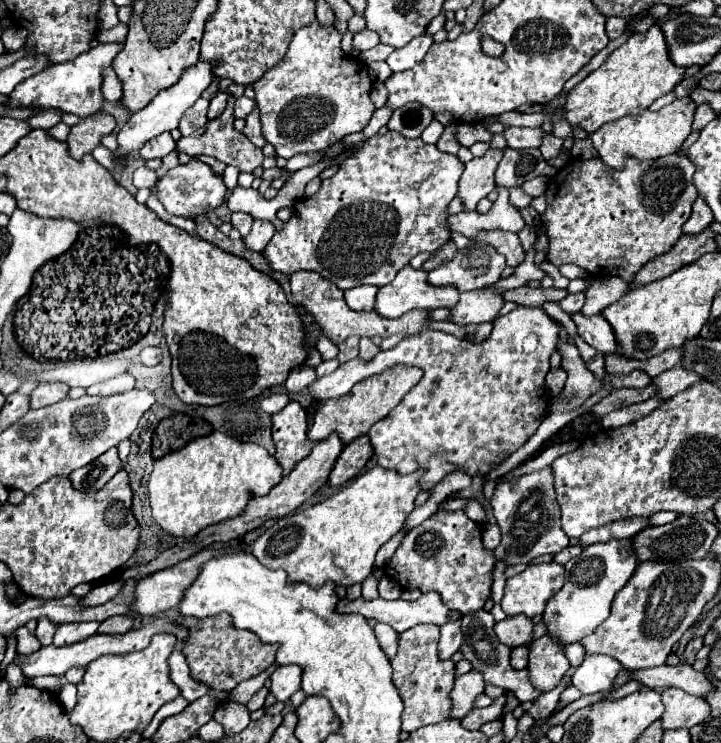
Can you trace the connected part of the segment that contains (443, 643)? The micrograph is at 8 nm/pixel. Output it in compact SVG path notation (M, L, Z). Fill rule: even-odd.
M461 620L443 624L441 626L441 640L439 640L439 656L443 656L443 660L451 658L459 650L461 644L463 644Z

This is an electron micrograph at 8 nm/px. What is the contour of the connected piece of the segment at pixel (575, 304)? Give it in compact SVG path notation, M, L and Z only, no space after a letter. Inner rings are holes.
M579 292L579 294L567 294L565 300L559 302L559 306L565 310L565 312L579 312L585 304L585 292Z

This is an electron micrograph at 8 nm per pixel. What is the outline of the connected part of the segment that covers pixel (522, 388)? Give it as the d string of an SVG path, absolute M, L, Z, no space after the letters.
M515 308L513 312L497 318L493 322L491 334L483 342L473 342L467 338L457 338L453 334L427 330L419 336L403 338L395 348L381 350L373 360L349 360L341 364L329 376L323 376L309 384L309 394L313 400L329 400L343 396L351 384L365 380L369 376L381 374L397 364L417 366L423 370L423 378L413 386L407 396L371 430L369 438L375 448L379 466L391 468L399 474L423 470L419 478L419 488L431 492L447 474L461 470L471 478L475 474L489 474L491 468L507 460L515 450L519 450L535 432L547 416L549 394L545 390L545 376L549 372L549 356L555 352L559 340L559 324L549 318L543 308Z

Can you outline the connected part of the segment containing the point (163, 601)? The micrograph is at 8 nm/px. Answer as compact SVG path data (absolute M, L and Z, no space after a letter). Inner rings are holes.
M205 550L177 564L175 568L159 570L153 576L139 580L129 610L139 616L157 616L169 608L175 608L181 602L185 588L197 578L201 566L211 556L223 556L223 554L225 550Z

